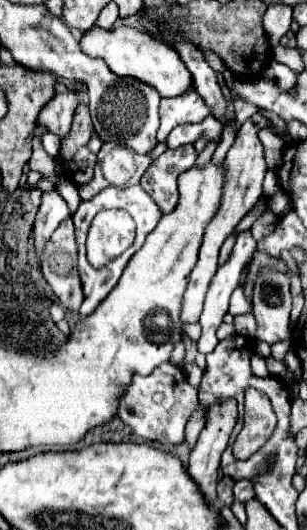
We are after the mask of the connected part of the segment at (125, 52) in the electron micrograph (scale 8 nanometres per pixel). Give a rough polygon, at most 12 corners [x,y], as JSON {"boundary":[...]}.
{"boundary":[[129,26],[91,28],[81,50],[163,98],[193,90],[179,54]]}

